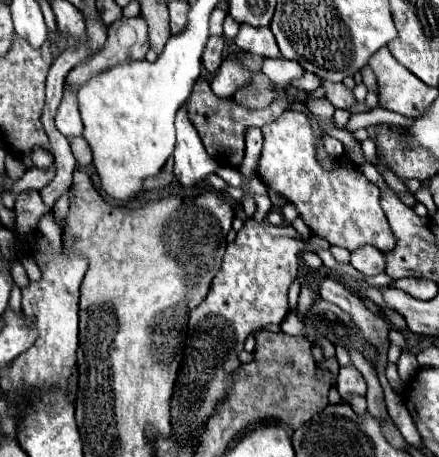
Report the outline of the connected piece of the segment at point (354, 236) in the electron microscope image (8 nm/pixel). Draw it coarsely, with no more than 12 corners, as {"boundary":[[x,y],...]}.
{"boundary":[[305,114],[263,126],[257,178],[315,236],[387,252],[379,188],[317,160]]}

